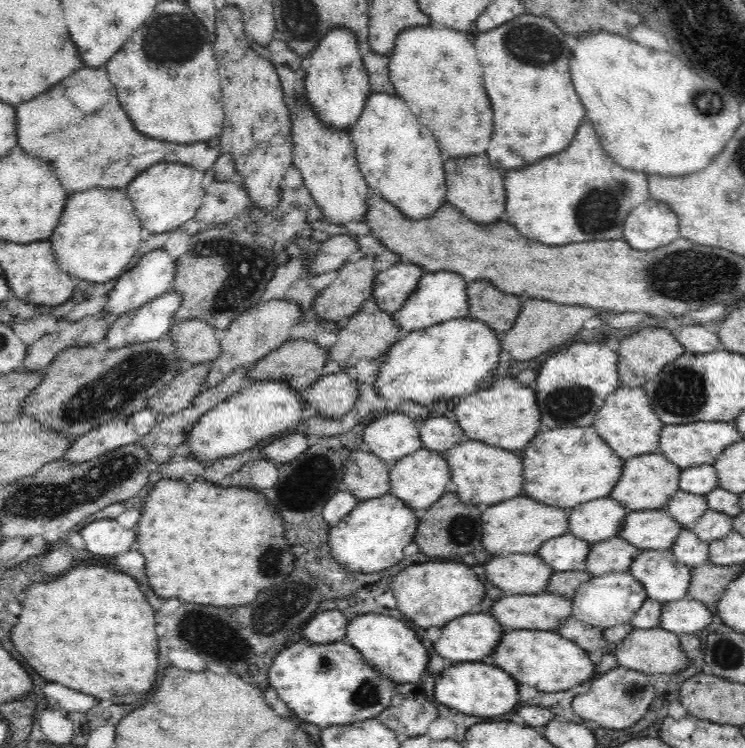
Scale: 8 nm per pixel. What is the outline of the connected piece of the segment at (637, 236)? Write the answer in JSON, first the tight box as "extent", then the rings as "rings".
{"extent":[623,198,680,251],"rings":[[[650,198],[627,216],[623,239],[636,250],[650,251],[680,238],[679,228],[677,214],[665,202]]]}

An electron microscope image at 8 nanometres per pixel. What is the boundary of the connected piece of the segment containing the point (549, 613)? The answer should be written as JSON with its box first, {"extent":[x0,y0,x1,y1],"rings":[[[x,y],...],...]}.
{"extent":[490,594,574,630],"rings":[[[515,594],[502,596],[493,602],[490,614],[501,626],[508,629],[545,630],[559,629],[563,620],[574,614],[574,602],[559,594]]]}

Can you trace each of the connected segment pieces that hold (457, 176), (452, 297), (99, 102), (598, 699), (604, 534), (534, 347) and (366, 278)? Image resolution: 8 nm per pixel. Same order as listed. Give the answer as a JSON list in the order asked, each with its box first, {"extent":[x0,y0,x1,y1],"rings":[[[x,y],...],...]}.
[{"extent":[444,154,507,225],"rings":[[[478,154],[472,158],[450,158],[444,164],[444,170],[446,170],[445,177],[448,186],[446,200],[452,202],[460,212],[464,212],[466,218],[482,225],[503,219],[502,214],[505,214],[507,203],[504,174],[500,174],[500,170],[494,170],[490,166],[486,154]]]},{"extent":[393,271,469,334],"rings":[[[449,271],[424,272],[416,291],[410,294],[402,308],[393,314],[395,324],[406,334],[456,318],[469,317],[467,291],[468,284],[460,274]]]},{"extent":[16,68,220,192],"rings":[[[82,68],[38,98],[16,108],[18,144],[30,154],[46,160],[66,192],[82,192],[94,186],[124,188],[136,174],[156,162],[179,162],[205,173],[220,156],[220,138],[181,145],[144,138],[120,102],[104,68]]]},{"extent":[571,667,655,730],"rings":[[[615,667],[598,678],[592,678],[589,692],[578,694],[573,698],[571,707],[583,720],[592,720],[602,728],[610,730],[628,729],[639,724],[647,713],[650,703],[655,697],[655,686],[650,684],[647,675],[628,667]]]},{"extent":[567,496,627,543],"rings":[[[609,496],[597,498],[567,513],[569,532],[589,543],[607,541],[619,536],[627,514],[621,502]]]},{"extent":[500,298,601,360],"rings":[[[529,298],[521,303],[520,315],[514,327],[500,339],[500,348],[509,352],[513,360],[532,360],[536,356],[552,350],[554,346],[568,345],[578,338],[580,332],[584,332],[583,326],[587,320],[598,316],[601,315],[596,314],[596,309],[593,308]]]},{"extent":[312,256,378,327],"rings":[[[365,256],[340,268],[336,280],[312,304],[318,321],[337,327],[356,314],[360,306],[372,297],[373,281],[378,274],[375,265],[372,256]]]}]

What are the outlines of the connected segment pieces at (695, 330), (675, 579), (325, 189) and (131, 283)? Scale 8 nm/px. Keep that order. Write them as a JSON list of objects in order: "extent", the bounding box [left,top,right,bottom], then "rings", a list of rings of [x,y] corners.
[{"extent":[670,323,724,354],"rings":[[[687,323],[670,332],[678,339],[680,345],[691,353],[704,354],[724,349],[713,327],[706,328],[704,325]]]},{"extent":[628,549,691,603],"rings":[[[641,549],[628,572],[644,585],[647,598],[662,603],[687,598],[691,567],[678,561],[671,549]]]},{"extent":[290,97,370,231],"rings":[[[305,97],[296,100],[296,104],[290,108],[290,116],[296,154],[293,165],[301,172],[304,185],[322,209],[324,218],[338,226],[340,231],[347,222],[363,222],[370,189],[359,169],[350,131],[322,123]]]},{"extent":[103,247,177,327],"rings":[[[158,247],[144,254],[132,270],[121,275],[115,288],[109,292],[107,304],[103,309],[107,313],[107,322],[110,327],[120,316],[130,313],[131,310],[139,309],[146,302],[172,290],[174,277],[176,277],[176,264],[177,259],[170,256],[164,247]]]}]

